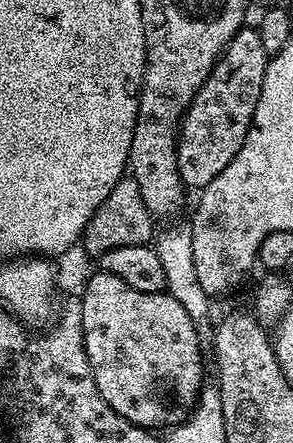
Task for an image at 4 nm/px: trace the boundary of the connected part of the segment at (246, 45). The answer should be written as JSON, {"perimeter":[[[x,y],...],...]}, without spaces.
{"perimeter":[[[242,28],[228,41],[228,47],[214,64],[206,84],[198,88],[194,100],[188,105],[176,139],[178,156],[178,176],[185,187],[193,191],[203,190],[234,156],[246,140],[246,132],[252,123],[254,108],[262,96],[262,80],[270,55],[262,48],[262,36],[259,30]]]}

